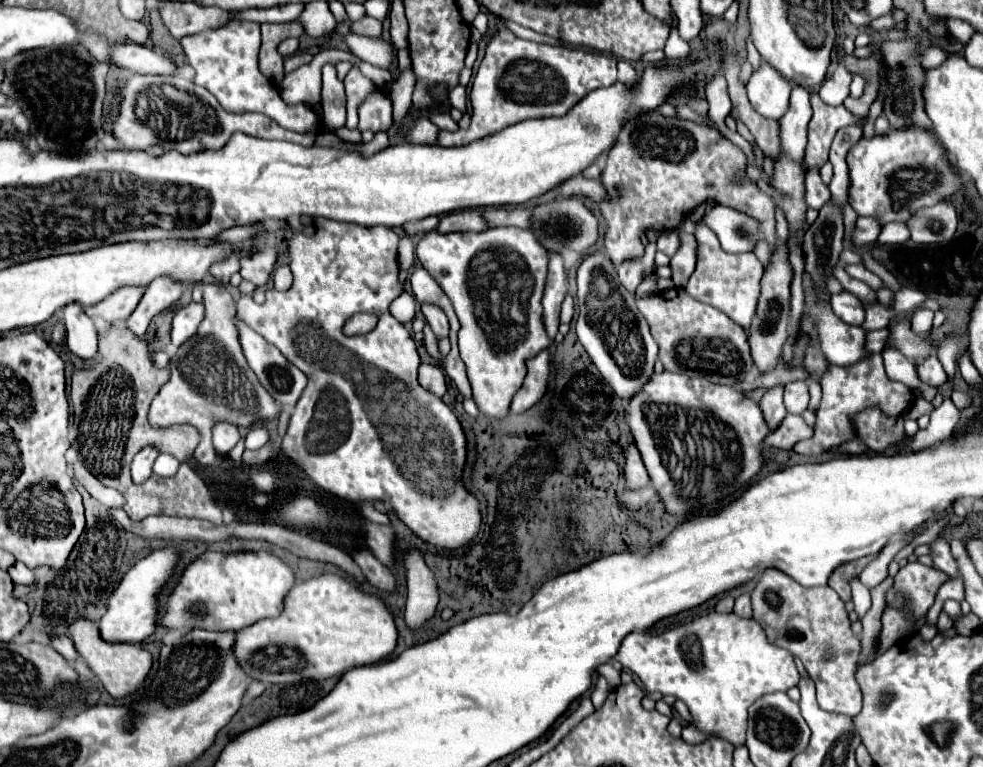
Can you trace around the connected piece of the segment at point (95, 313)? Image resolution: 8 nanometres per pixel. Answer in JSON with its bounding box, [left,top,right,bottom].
[87,287,145,323]

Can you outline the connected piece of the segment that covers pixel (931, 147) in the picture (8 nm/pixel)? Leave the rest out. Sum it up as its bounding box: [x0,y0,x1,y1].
[847,127,961,225]

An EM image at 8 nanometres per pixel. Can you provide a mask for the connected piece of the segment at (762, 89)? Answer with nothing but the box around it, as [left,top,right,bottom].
[747,61,793,119]

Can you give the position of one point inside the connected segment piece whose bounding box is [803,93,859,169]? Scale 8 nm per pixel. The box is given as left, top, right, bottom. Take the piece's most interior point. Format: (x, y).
(826, 121)

